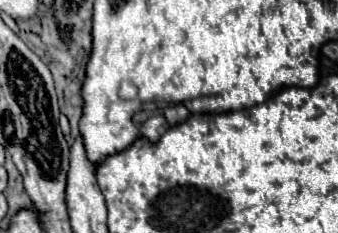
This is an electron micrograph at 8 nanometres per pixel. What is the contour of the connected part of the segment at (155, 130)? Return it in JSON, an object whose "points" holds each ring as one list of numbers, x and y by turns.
{"points":[[155,115,155,117,149,117,149,119,141,125,141,135,143,135,145,139,149,139,151,143,155,143,167,129,169,129,169,125,167,125,165,117,163,117,163,115]]}

